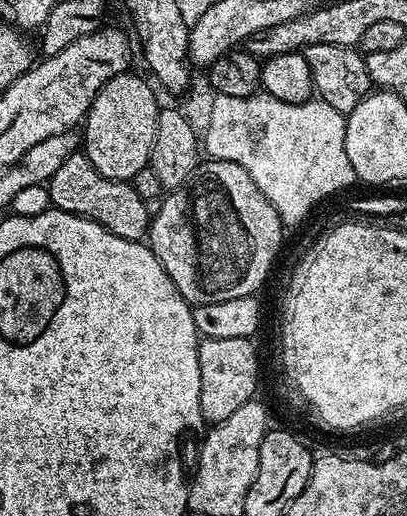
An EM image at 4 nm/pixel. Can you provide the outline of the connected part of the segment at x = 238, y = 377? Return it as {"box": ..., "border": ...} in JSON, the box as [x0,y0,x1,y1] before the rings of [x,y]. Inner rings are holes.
{"box":[199,338,259,425],"border":[[[211,338],[202,339],[199,350],[199,406],[201,415],[210,425],[223,422],[223,418],[235,414],[239,406],[254,399],[257,393],[257,364],[259,348],[252,339]]]}

